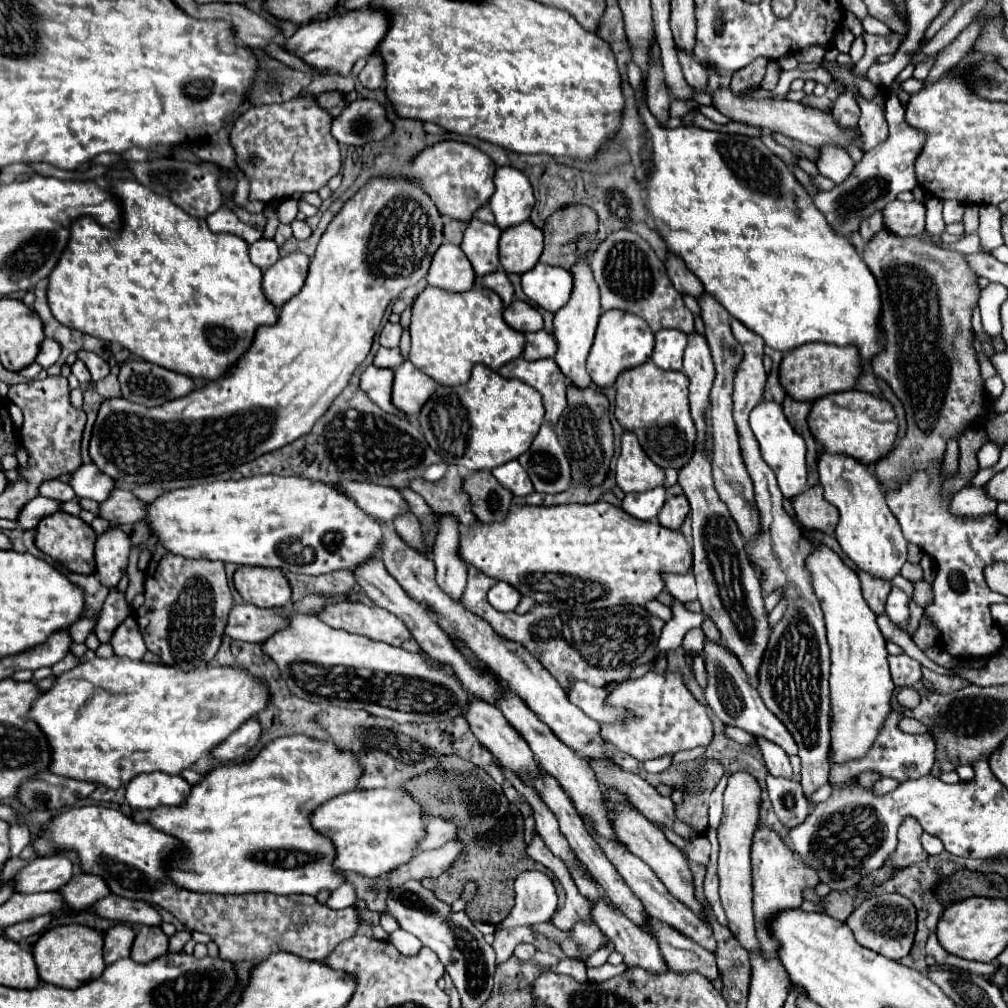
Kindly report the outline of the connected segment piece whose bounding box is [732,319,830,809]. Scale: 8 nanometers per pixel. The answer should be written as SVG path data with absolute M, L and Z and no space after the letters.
M732 319L732 335L742 345L744 357L738 363L734 371L734 419L740 429L740 447L746 461L746 469L754 483L754 499L760 511L760 525L762 535L754 543L746 543L746 551L750 555L750 561L760 567L762 571L762 589L764 595L772 593L774 589L780 589L784 585L788 599L788 611L780 619L776 627L772 627L770 643L764 653L762 669L760 669L760 681L758 691L766 707L786 725L786 729L792 733L794 741L798 743L800 751L798 757L802 759L802 771L800 771L800 783L804 787L804 795L810 803L810 809L816 807L814 801L810 801L810 795L828 783L828 751L830 751L830 727L828 727L828 645L826 645L826 631L822 623L822 609L820 603L812 591L808 571L804 567L806 555L812 551L810 543L806 543L800 535L800 529L790 521L786 511L782 509L782 493L778 489L776 477L772 469L762 461L758 443L748 427L748 413L762 401L762 391L766 383L766 371L762 365L764 355L764 341L750 333L738 319Z

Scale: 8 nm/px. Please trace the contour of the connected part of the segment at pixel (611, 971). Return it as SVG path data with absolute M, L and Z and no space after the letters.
M605 963L600 967L587 968L587 977L591 982L601 983L623 973L625 969L624 963L618 966Z

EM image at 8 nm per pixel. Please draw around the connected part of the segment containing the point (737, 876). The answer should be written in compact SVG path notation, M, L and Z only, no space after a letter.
M738 771L728 779L728 787L724 791L724 815L718 827L720 855L718 855L718 877L720 877L720 899L726 911L728 927L732 935L744 945L744 949L754 951L756 929L752 917L752 883L750 883L750 847L754 829L758 823L758 807L760 807L760 785L746 771Z

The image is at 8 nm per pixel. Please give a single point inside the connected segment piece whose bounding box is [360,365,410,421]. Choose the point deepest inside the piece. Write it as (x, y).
(377, 383)

